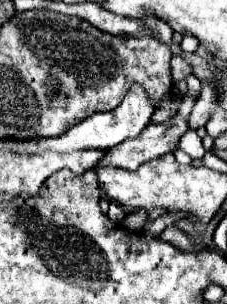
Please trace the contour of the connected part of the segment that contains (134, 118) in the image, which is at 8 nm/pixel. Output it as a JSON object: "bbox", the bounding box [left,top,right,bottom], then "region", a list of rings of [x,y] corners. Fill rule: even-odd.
{"bbox":[21,84,155,152],"region":[[[133,84],[131,90],[127,92],[127,96],[123,98],[123,102],[113,110],[113,112],[103,112],[103,114],[93,114],[87,120],[83,120],[81,124],[69,128],[69,132],[65,132],[59,138],[33,138],[29,140],[21,150],[23,152],[39,152],[45,148],[53,148],[59,152],[73,152],[73,150],[85,150],[85,148],[113,148],[129,138],[135,138],[143,132],[143,128],[151,122],[151,116],[155,112],[155,106],[151,104],[151,96],[143,90],[143,86]]]}

